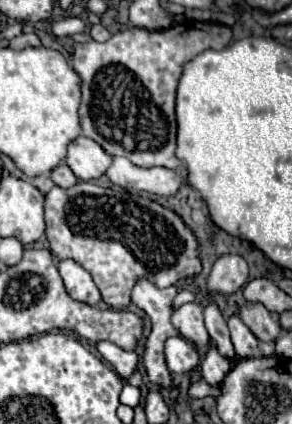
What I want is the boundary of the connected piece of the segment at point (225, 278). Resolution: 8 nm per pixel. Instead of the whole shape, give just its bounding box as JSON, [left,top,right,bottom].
[207,255,247,293]

